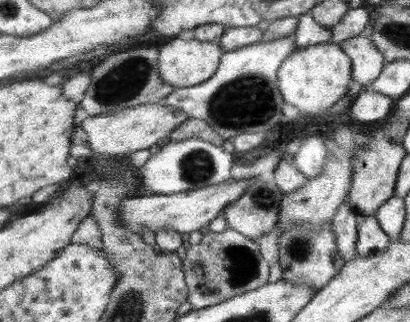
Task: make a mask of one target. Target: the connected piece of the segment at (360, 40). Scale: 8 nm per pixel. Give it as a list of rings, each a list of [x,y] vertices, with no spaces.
[[[365,34],[343,39],[338,45],[349,55],[352,79],[367,89],[383,70],[386,63],[384,56]]]

